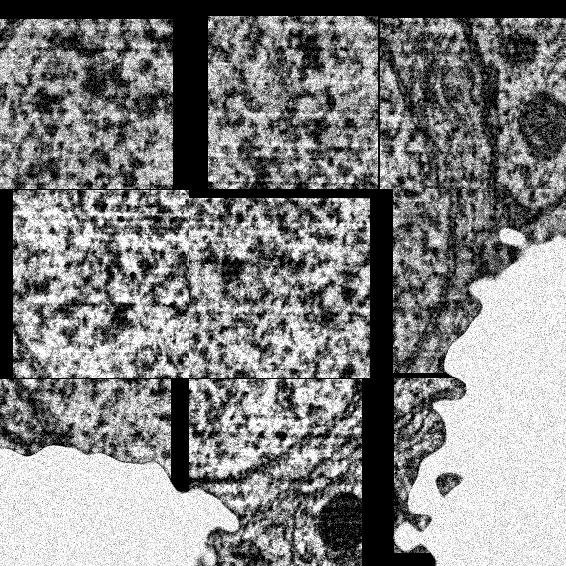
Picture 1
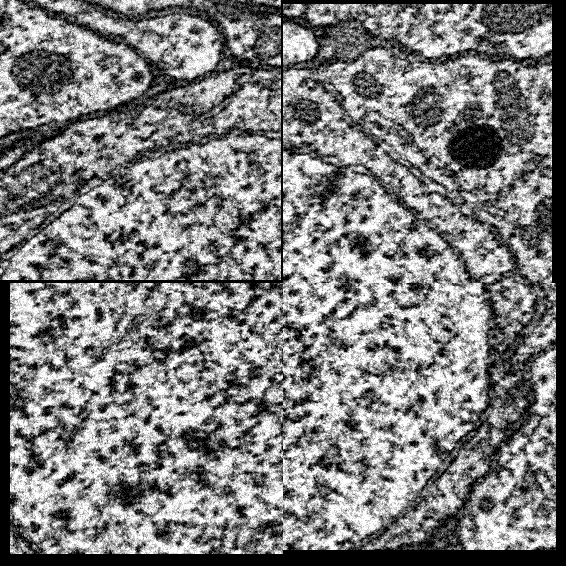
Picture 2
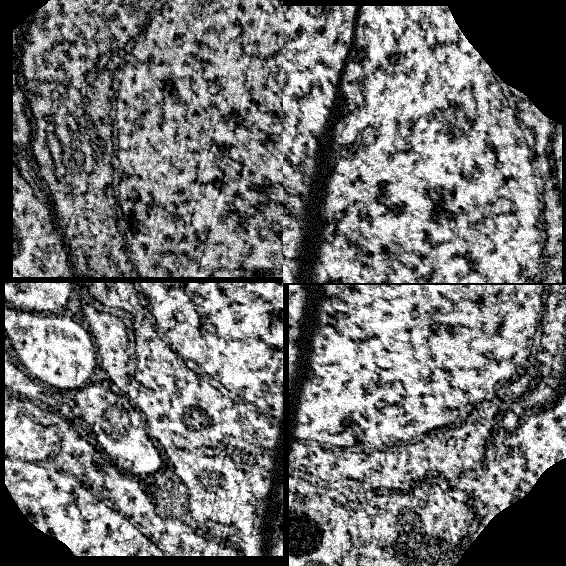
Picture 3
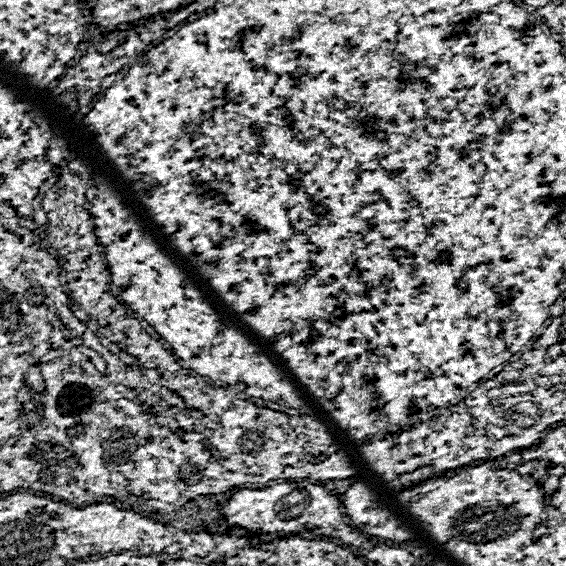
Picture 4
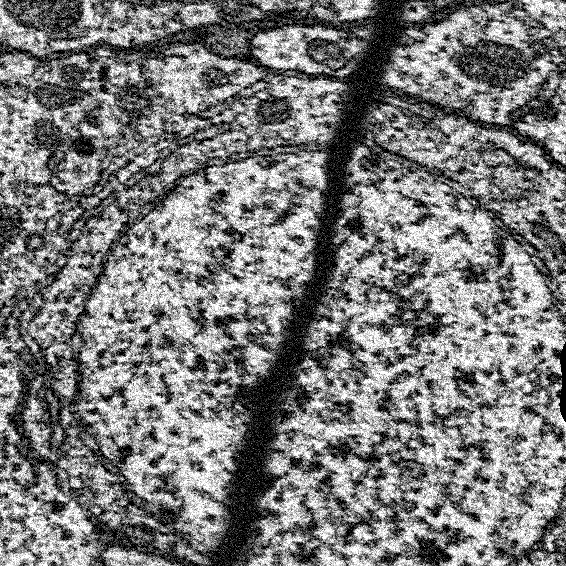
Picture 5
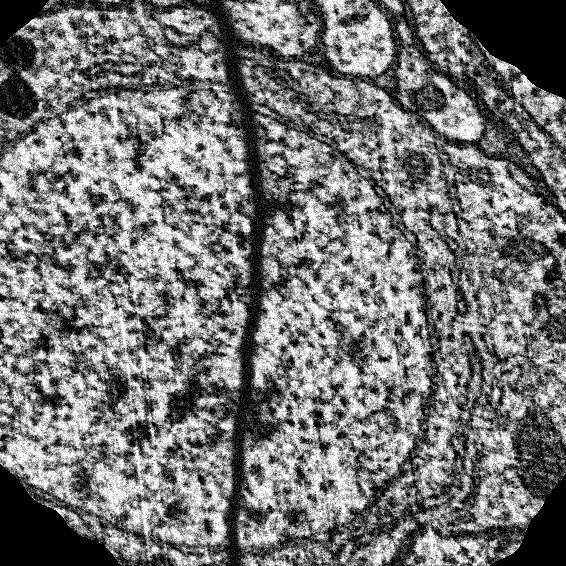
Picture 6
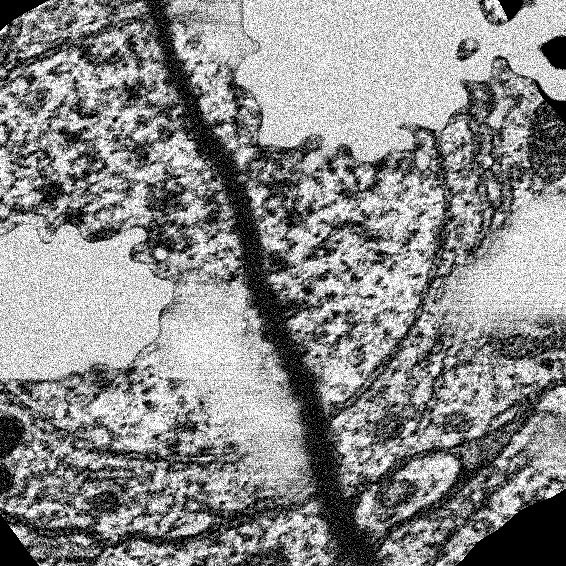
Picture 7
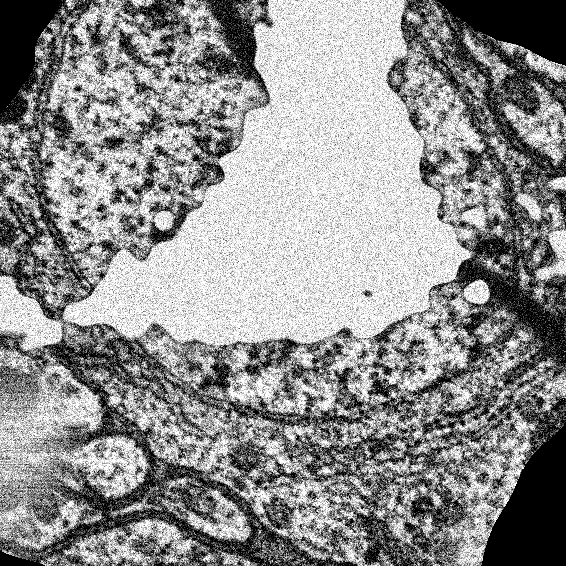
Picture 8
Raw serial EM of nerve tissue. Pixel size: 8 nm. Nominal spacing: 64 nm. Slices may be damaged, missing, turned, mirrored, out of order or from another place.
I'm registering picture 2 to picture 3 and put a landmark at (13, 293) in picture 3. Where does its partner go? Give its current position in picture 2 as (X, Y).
(112, 48)

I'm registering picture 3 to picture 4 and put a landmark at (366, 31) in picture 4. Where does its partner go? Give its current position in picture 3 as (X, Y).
(419, 54)

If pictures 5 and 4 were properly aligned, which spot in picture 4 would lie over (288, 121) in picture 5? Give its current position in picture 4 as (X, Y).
(267, 435)

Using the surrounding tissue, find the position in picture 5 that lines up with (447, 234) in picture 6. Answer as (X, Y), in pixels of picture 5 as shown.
(195, 136)

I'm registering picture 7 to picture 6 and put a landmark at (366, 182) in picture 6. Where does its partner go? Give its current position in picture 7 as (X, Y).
(340, 406)

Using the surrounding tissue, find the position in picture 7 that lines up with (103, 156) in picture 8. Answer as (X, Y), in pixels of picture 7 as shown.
(101, 378)

